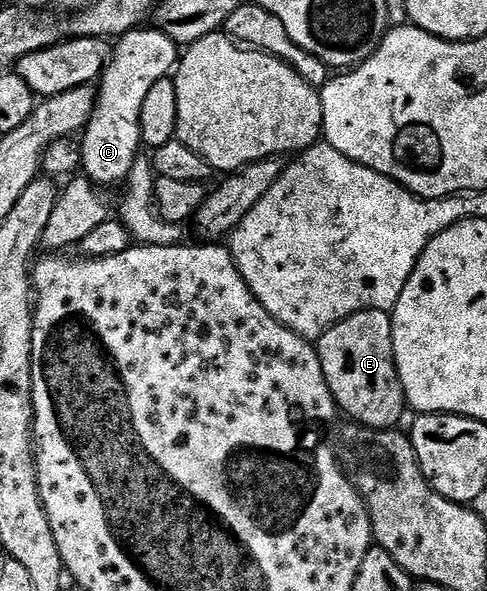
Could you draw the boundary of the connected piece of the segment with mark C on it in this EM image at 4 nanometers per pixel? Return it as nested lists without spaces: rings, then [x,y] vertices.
[[[141,26],[115,41],[112,56],[98,81],[96,105],[92,111],[92,117],[88,120],[87,126],[82,129],[84,140],[79,141],[82,172],[91,182],[110,188],[112,184],[127,181],[130,170],[142,148],[140,118],[142,102],[146,102],[146,90],[150,90],[150,86],[154,86],[154,82],[158,82],[163,76],[169,75],[177,64],[178,46],[166,33],[161,32],[155,26]]]

